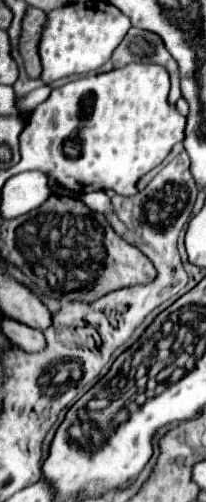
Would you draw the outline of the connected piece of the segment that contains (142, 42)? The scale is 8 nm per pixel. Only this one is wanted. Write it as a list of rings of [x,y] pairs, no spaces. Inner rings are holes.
[[[131,28],[117,50],[113,52],[111,60],[107,66],[111,68],[121,68],[131,62],[151,62],[151,64],[161,64],[171,72],[171,92],[169,92],[169,104],[175,104],[181,98],[181,88],[179,88],[179,74],[177,74],[177,64],[173,62],[171,54],[165,50],[161,38],[157,38],[151,32]]]

